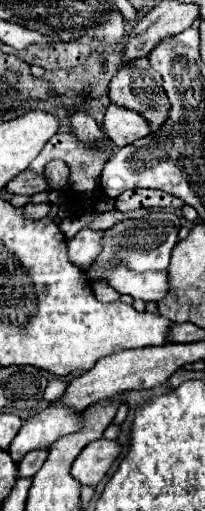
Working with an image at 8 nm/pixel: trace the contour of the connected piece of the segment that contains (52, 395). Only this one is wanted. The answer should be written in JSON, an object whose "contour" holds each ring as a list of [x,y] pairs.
{"contour":[[[61,378],[51,380],[49,386],[47,386],[47,390],[45,390],[45,400],[51,402],[51,400],[59,398],[59,396],[65,392],[65,388],[67,388],[67,382],[65,382],[65,380],[61,380]]]}

